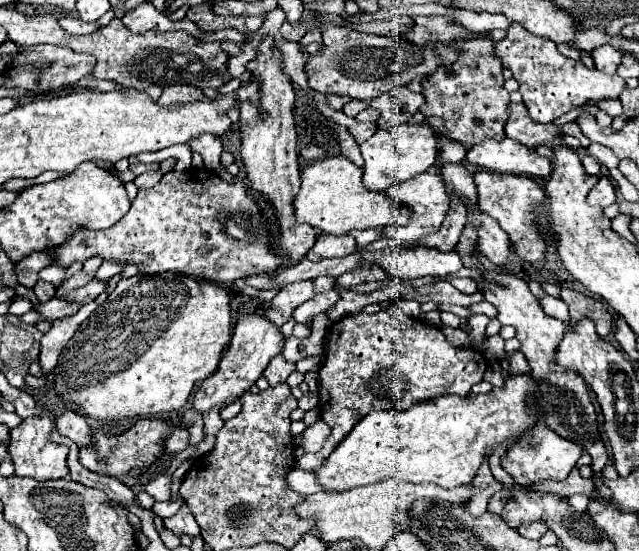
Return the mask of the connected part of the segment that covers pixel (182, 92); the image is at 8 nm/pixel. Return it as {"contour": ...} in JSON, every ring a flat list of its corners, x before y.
{"contour":[[168,85,162,91,158,103,166,107,166,105,172,105,172,103,176,105,176,103,204,101,204,99,206,99,206,95,202,95,202,91,198,87,194,87,194,85]]}

